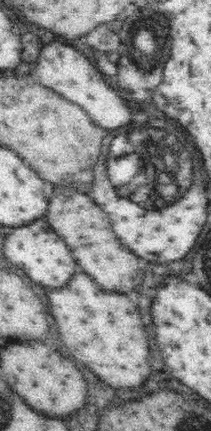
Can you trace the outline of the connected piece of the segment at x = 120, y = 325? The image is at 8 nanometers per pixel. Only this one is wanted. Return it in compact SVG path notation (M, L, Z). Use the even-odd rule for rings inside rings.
M76 272L64 288L50 288L46 292L46 296L48 296L50 312L54 316L60 340L74 358L78 358L96 376L100 376L106 384L110 384L114 388L138 388L138 386L142 386L142 382L150 376L150 366L146 360L148 340L146 340L146 330L144 330L142 318L138 314L138 308L134 306L134 302L126 294L104 292L88 274Z

